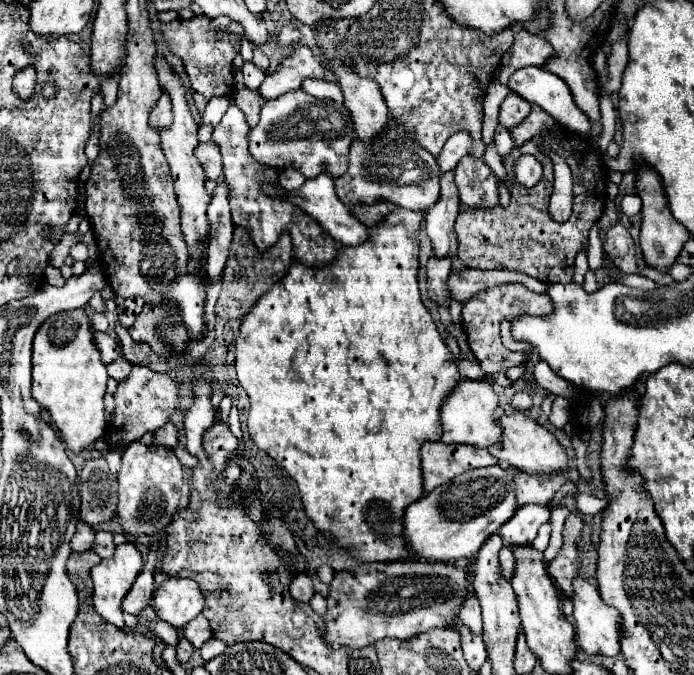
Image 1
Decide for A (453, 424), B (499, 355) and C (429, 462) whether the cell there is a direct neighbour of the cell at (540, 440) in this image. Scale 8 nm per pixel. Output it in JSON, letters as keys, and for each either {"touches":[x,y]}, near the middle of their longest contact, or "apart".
{"A":{"touches":[502,435]},"B":"apart","C":{"touches":[493,455]}}

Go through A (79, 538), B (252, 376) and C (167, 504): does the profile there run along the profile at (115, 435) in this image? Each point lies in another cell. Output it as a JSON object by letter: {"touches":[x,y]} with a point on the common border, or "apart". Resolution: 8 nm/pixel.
{"A":"apart","B":"apart","C":{"touches":[130,443]}}

